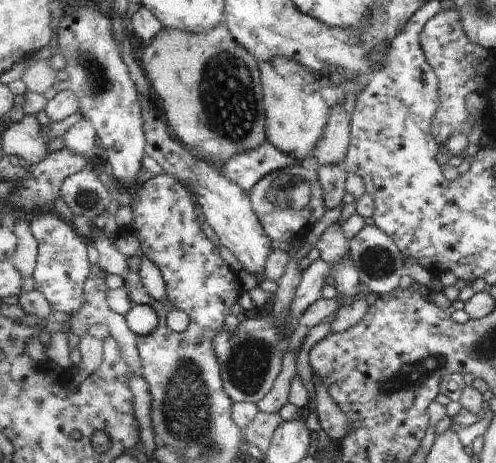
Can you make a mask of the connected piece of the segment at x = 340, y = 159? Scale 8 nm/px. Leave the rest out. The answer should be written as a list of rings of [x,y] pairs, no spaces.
[[[334,104],[331,111],[331,120],[327,124],[319,146],[313,152],[313,158],[322,166],[333,164],[344,165],[350,145],[350,119],[343,104]]]

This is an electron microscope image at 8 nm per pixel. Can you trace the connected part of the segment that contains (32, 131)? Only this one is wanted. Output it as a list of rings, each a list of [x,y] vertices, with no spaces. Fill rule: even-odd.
[[[23,115],[22,119],[16,119],[11,126],[2,134],[3,136],[3,154],[4,156],[18,156],[26,161],[27,165],[39,164],[45,160],[50,153],[49,145],[45,142],[41,134],[40,122],[37,122],[35,115]]]

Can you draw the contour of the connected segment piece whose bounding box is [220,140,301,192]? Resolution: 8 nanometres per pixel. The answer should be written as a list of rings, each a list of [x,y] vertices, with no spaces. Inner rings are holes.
[[[267,140],[259,148],[231,156],[228,162],[220,166],[220,170],[225,178],[229,178],[231,182],[239,184],[243,190],[250,192],[268,174],[294,164],[301,164],[301,160],[291,158],[289,154],[285,154]]]

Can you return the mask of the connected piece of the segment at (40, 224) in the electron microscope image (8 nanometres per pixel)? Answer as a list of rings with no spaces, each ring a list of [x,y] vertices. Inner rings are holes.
[[[41,212],[30,221],[39,250],[37,266],[32,276],[34,288],[49,300],[55,312],[65,312],[73,317],[83,304],[86,282],[91,276],[92,265],[89,262],[89,252],[87,252],[89,241],[83,238],[71,224],[59,218],[56,213]]]

